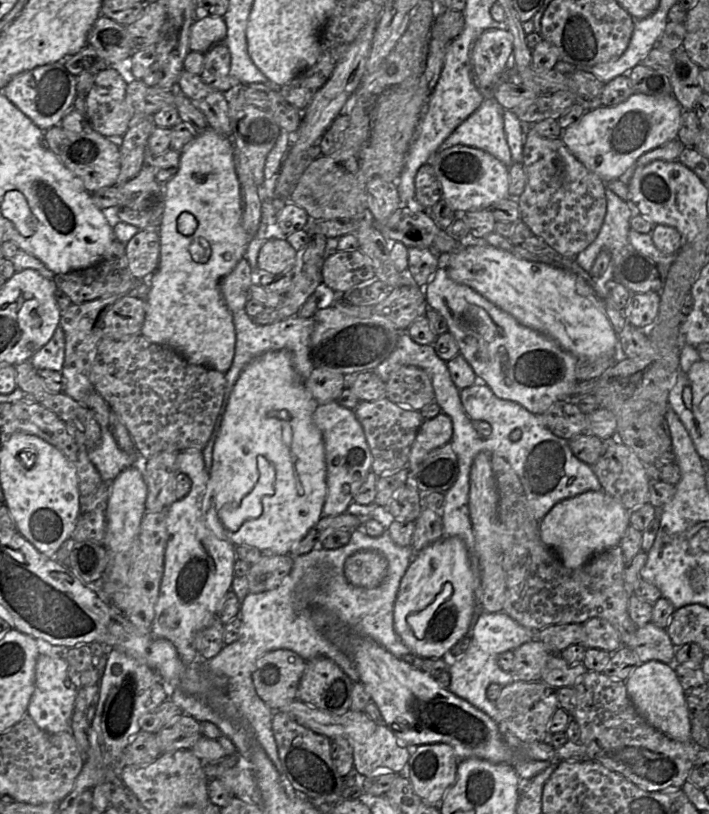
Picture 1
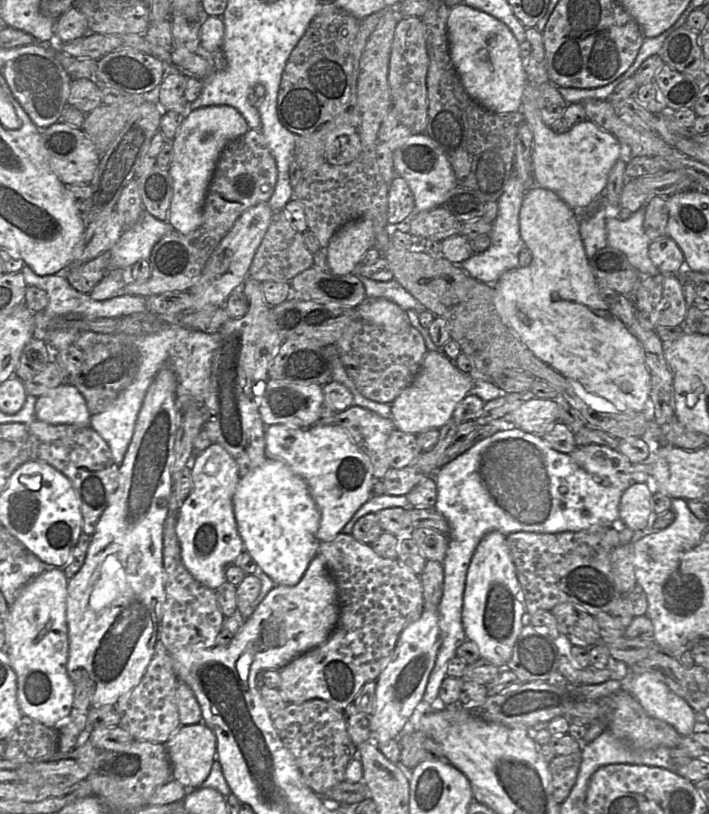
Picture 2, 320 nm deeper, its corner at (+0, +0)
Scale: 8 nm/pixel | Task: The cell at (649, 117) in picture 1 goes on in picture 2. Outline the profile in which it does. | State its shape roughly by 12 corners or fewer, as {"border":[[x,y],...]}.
{"border":[[530,82],[536,185],[575,212],[603,206],[619,141],[589,119],[556,134]]}

